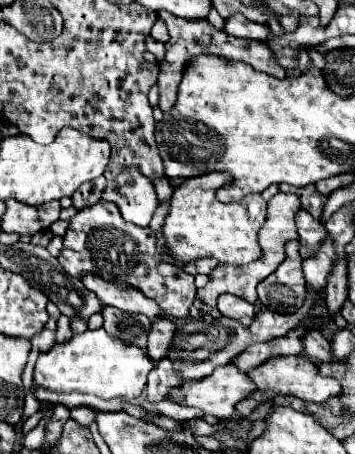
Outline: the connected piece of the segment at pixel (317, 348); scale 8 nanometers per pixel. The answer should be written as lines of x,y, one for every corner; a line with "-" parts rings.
309,330
309,334
303,334
301,338
303,344
303,354
309,356
313,362
331,362
331,348
329,340
319,334
319,330

